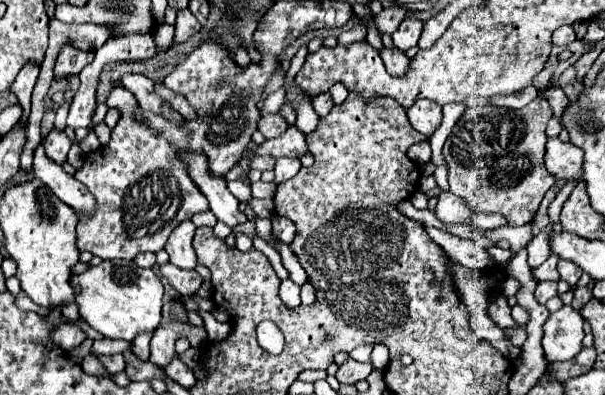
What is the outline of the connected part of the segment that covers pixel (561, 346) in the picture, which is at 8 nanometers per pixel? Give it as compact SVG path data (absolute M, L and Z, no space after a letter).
M562 305L558 311L550 313L544 323L544 353L548 361L568 361L582 349L582 315L570 305Z

